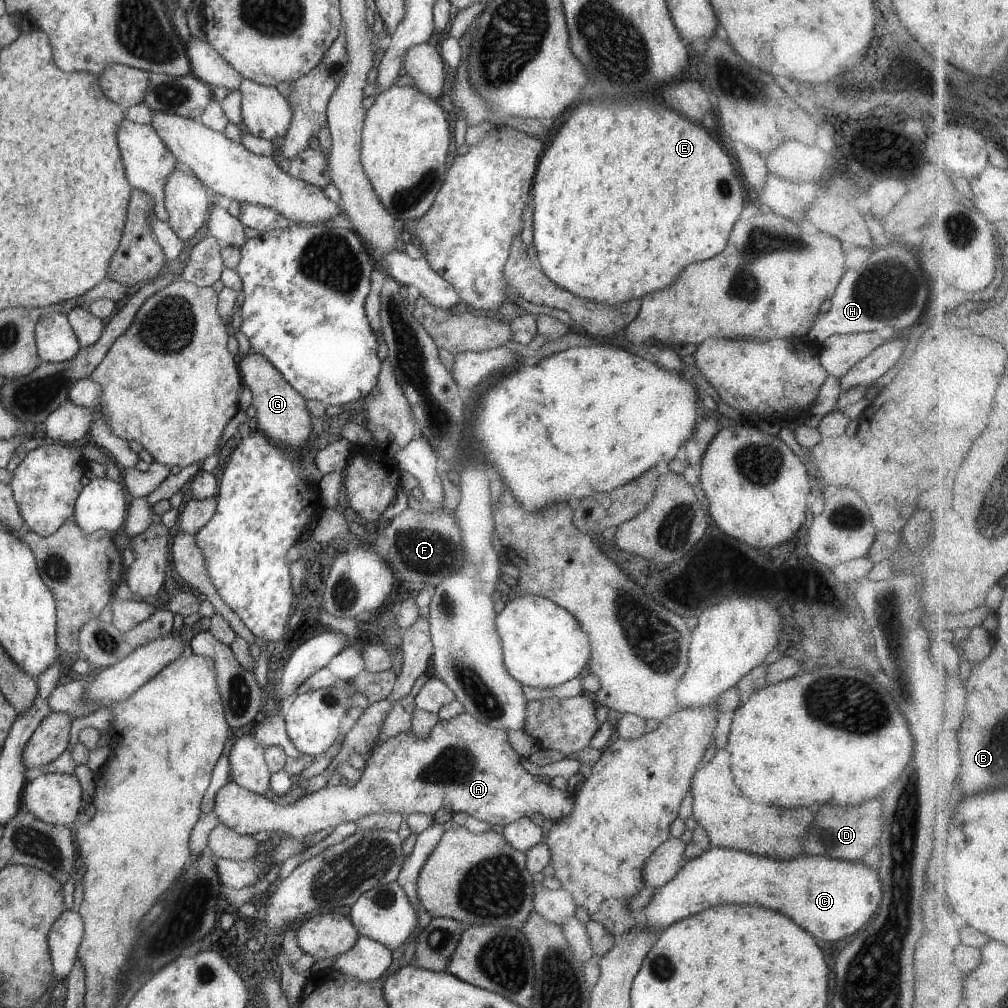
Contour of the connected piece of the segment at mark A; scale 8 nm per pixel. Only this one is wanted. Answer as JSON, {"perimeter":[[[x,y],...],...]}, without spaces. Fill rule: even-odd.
{"perimeter":[[[461,713],[448,720],[438,720],[423,738],[417,738],[412,731],[401,732],[387,738],[373,747],[365,758],[361,776],[354,786],[343,784],[325,785],[297,802],[279,806],[263,795],[255,794],[241,788],[231,780],[216,792],[213,814],[217,820],[237,834],[252,835],[261,830],[278,831],[285,835],[301,839],[307,834],[319,832],[323,828],[335,828],[341,822],[351,822],[368,814],[399,813],[403,817],[412,813],[433,814],[442,806],[449,813],[462,812],[475,820],[490,825],[505,826],[518,818],[531,816],[539,812],[547,820],[555,821],[565,818],[573,808],[572,795],[564,790],[554,788],[550,783],[543,783],[533,774],[529,774],[520,763],[520,756],[511,748],[506,731],[494,729],[477,718]]]}

